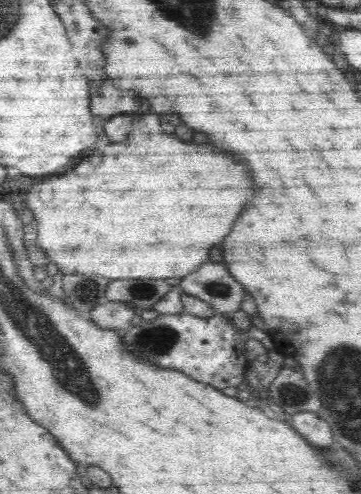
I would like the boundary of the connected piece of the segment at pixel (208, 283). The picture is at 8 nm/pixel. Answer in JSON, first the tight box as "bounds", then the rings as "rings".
{"bounds":[176,262,246,315],"rings":[[[205,262],[195,272],[189,272],[189,276],[179,278],[176,288],[182,294],[204,300],[221,315],[239,310],[246,293],[223,264],[213,262]]]}

